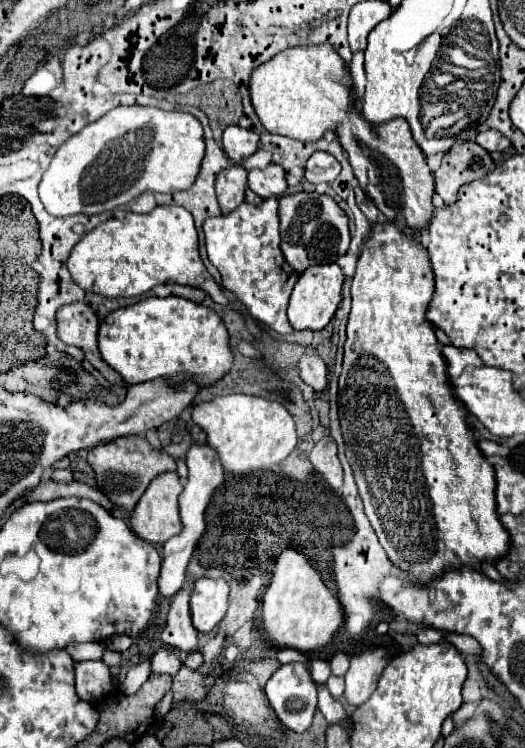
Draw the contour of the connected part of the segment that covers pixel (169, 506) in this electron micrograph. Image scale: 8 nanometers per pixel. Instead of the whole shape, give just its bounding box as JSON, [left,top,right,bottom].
[131,472,183,544]

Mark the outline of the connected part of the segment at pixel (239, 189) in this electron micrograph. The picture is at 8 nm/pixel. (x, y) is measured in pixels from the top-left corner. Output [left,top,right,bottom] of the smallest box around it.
[215,166,247,212]

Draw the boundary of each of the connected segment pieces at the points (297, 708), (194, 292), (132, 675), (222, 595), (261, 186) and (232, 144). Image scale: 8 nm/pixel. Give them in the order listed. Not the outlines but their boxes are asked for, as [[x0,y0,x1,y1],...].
[[265,664,317,732],[173,284,205,304],[121,660,151,694],[191,578,229,632],[249,164,287,198],[223,126,259,162]]

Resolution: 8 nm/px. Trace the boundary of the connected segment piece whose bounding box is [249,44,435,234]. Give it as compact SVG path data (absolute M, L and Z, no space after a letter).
M327 44L289 48L255 68L249 82L251 102L261 124L269 132L313 142L327 130L335 130L343 150L349 154L355 178L381 214L389 222L405 224L415 234L421 234L433 216L435 194L433 174L425 156L403 118L389 120L385 124L369 124L361 114L355 114L349 86L349 70Z

